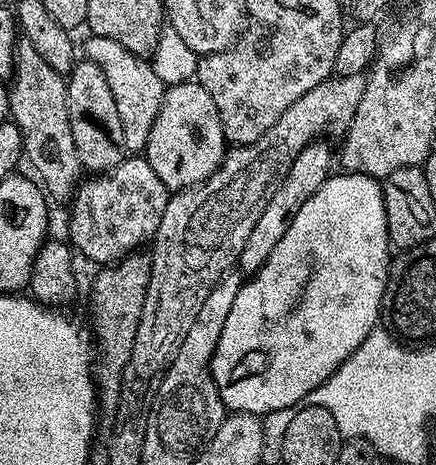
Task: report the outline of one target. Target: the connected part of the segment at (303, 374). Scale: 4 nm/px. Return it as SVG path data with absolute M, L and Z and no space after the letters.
M347 172L333 173L302 204L298 216L294 216L294 224L290 224L286 236L278 240L278 248L270 252L270 260L262 264L258 273L251 275L245 281L244 287L234 296L234 308L230 308L230 316L226 316L226 326L218 336L218 346L214 348L212 357L212 379L222 396L225 407L229 411L242 414L255 414L265 416L272 414L275 410L288 410L299 407L307 399L314 388L318 388L338 367L349 358L351 354L370 336L372 330L377 329L382 318L382 307L384 305L384 289L388 283L388 267L390 265L390 243L388 241L388 229L386 228L386 208L384 207L384 187L377 179L365 174L349 174Z

